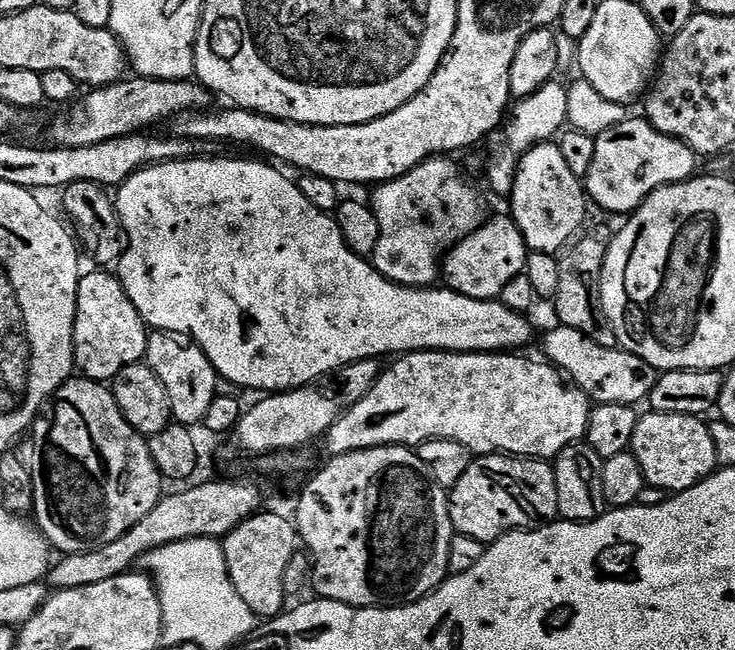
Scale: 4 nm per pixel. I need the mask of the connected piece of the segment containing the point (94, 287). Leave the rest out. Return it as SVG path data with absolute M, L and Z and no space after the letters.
M85 271L80 278L78 294L76 295L76 321L73 324L72 348L76 352L75 367L80 368L89 380L111 382L126 366L138 364L144 360L144 351L148 345L149 329L138 314L134 302L120 285L119 279L108 272Z

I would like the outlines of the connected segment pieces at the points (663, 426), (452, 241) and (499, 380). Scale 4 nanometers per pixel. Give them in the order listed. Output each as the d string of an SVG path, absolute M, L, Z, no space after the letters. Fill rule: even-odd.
M645 412L636 421L630 450L642 466L647 487L661 488L665 494L685 492L717 471L714 438L710 438L708 424L701 417Z
M443 155L423 160L418 167L393 180L385 180L375 189L370 199L372 213L378 218L380 237L378 246L373 250L370 263L387 280L396 284L405 284L407 288L426 288L435 285L442 276L442 261L451 252L453 246L465 240L474 230L485 223L484 208L480 205L480 196L468 185L466 177L460 173L455 159Z
M410 352L393 359L392 365L381 371L376 384L346 415L338 418L334 426L330 426L326 433L329 453L341 456L347 452L356 452L360 448L387 448L389 446L419 446L427 440L453 440L466 446L469 452L476 456L491 456L493 454L507 454L517 458L554 458L567 444L581 443L588 435L588 423L592 417L593 401L582 389L569 386L566 377L559 368L551 363L539 364L536 360L527 360L524 354L493 354L491 352Z

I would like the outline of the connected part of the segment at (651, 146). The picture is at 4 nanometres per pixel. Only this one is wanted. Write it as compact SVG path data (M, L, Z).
M630 118L596 137L594 162L586 177L586 192L600 208L608 212L631 214L645 198L667 184L693 179L698 157L688 145L659 132L647 119Z

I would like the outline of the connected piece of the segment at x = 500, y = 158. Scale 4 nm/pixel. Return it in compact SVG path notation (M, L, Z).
M556 83L543 84L534 94L523 97L517 103L520 104L517 108L515 105L511 109L502 128L504 141L493 150L492 157L488 160L488 184L498 195L507 197L511 193L521 156L537 144L549 143L567 125L566 94L568 89L563 83L561 85Z

